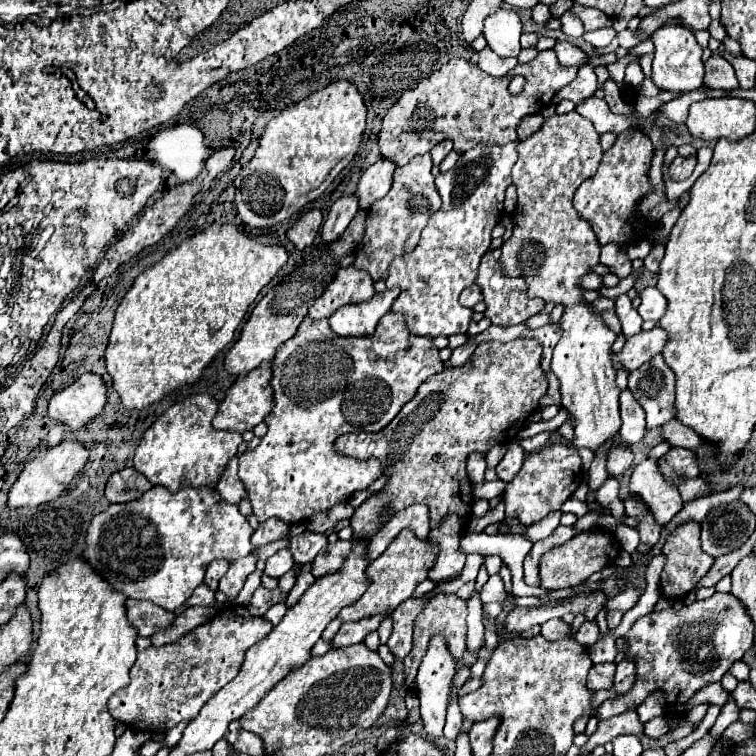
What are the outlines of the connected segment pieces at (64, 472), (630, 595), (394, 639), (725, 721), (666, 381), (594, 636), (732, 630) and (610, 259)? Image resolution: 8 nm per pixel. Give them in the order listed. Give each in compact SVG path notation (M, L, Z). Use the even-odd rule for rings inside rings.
M65 437L57 447L41 451L37 457L33 457L25 465L23 473L19 475L19 479L13 483L13 487L9 491L7 505L15 509L15 507L37 507L41 503L55 501L69 487L71 479L83 469L87 459L89 459L89 451L77 439Z
M629 587L629 589L621 591L619 595L609 597L609 599L605 601L603 609L605 609L605 611L615 611L615 609L619 609L619 611L629 611L629 609L631 609L631 607L637 603L639 595L641 595L641 591L639 591L639 589Z
M427 593L423 597L411 597L409 601L403 601L403 605L397 607L397 611L393 611L391 619L393 619L393 633L387 641L387 647L391 649L391 653L399 659L403 659L413 645L413 621L417 619L417 615L421 613L421 609L425 609L425 605L431 601L433 593Z
M729 693L729 699L727 699L727 703L721 707L721 713L719 713L715 725L709 729L711 737L721 739L723 731L725 731L731 723L735 723L737 719L739 719L739 707L737 707L737 703L735 703L735 699L733 699L733 693Z
M663 355L631 371L629 391L647 413L647 429L659 429L665 421L675 419L675 373L663 361Z
M596 620L585 621L576 633L575 639L581 645L590 647L597 641L599 636L600 631Z
M715 593L705 601L695 601L689 607L673 613L671 609L653 611L635 621L625 635L629 649L627 657L637 659L637 681L629 693L617 699L607 699L599 705L599 719L615 717L631 707L633 709L653 691L661 689L667 695L671 713L685 713L683 703L701 687L714 681L720 682L733 661L753 645L753 619L745 613L745 605L731 593Z
M605 245L601 247L601 263L609 265L613 273L617 273L621 279L631 273L631 261L625 255L625 249L621 245Z

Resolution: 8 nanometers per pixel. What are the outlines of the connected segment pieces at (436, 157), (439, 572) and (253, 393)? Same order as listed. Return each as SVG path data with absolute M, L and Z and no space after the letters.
M449 139L437 143L437 145L431 149L431 157L433 157L433 173L439 173L437 167L439 167L439 163L445 159L445 155L447 155L451 149L453 149L453 143L451 143Z
M455 515L447 517L439 529L429 533L429 541L439 547L439 553L427 578L439 583L445 579L453 579L461 573L466 561L466 555L459 551L459 539L463 533L465 531L461 527L461 521Z
M261 365L247 373L243 379L235 381L233 387L227 391L227 397L219 405L219 413L213 419L215 429L229 429L229 431L247 431L253 429L263 421L263 417L273 409L273 387L271 387L271 365Z

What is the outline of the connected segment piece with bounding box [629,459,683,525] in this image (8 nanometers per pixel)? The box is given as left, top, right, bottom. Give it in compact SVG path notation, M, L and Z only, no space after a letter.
M645 459L635 467L629 480L629 489L631 493L643 495L653 517L657 517L657 523L661 525L667 525L683 507L679 491L659 475L657 461L653 459Z

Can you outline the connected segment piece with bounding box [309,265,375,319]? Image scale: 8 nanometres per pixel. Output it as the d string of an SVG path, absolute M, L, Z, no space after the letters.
M353 265L339 269L337 277L331 281L325 293L309 307L309 317L327 319L339 307L369 301L373 295L375 295L375 289L369 273L359 271Z

